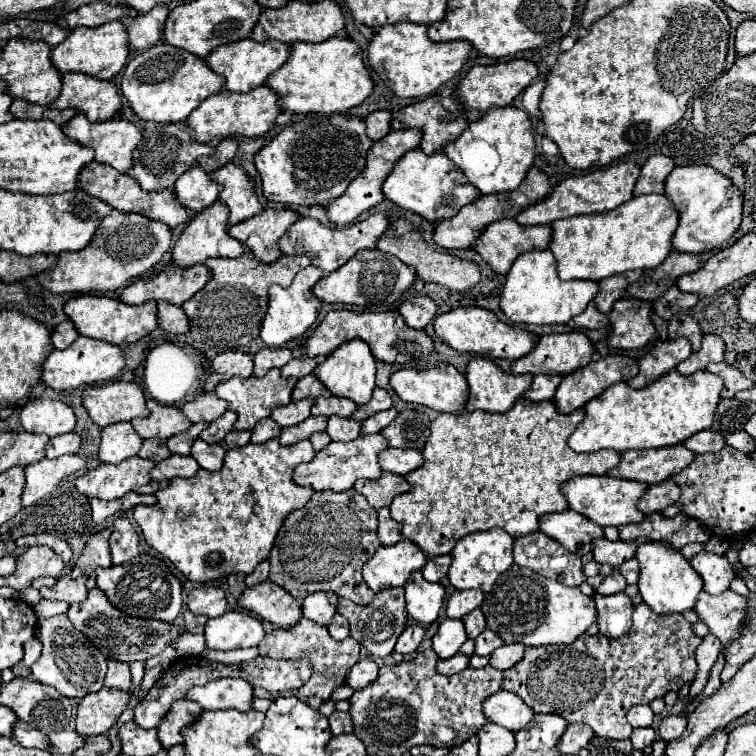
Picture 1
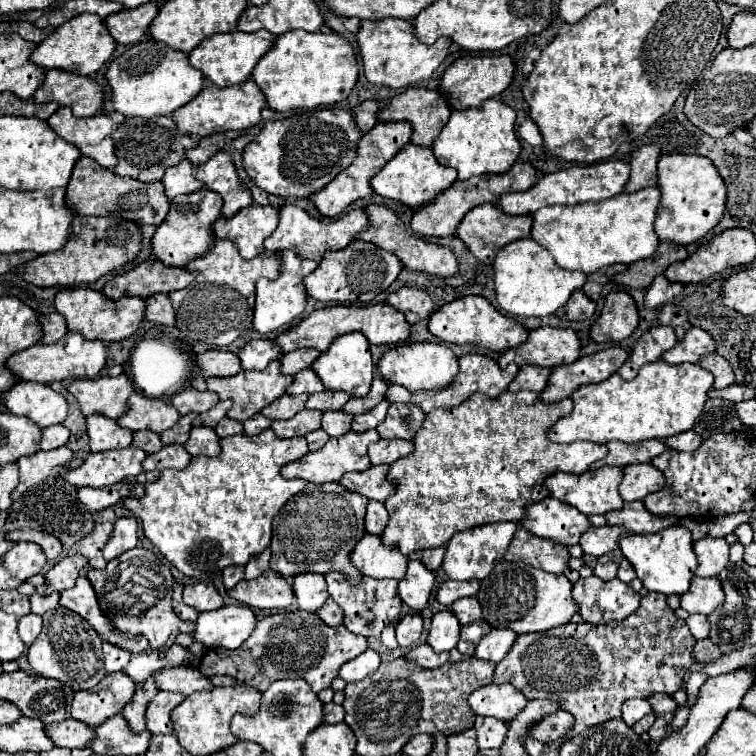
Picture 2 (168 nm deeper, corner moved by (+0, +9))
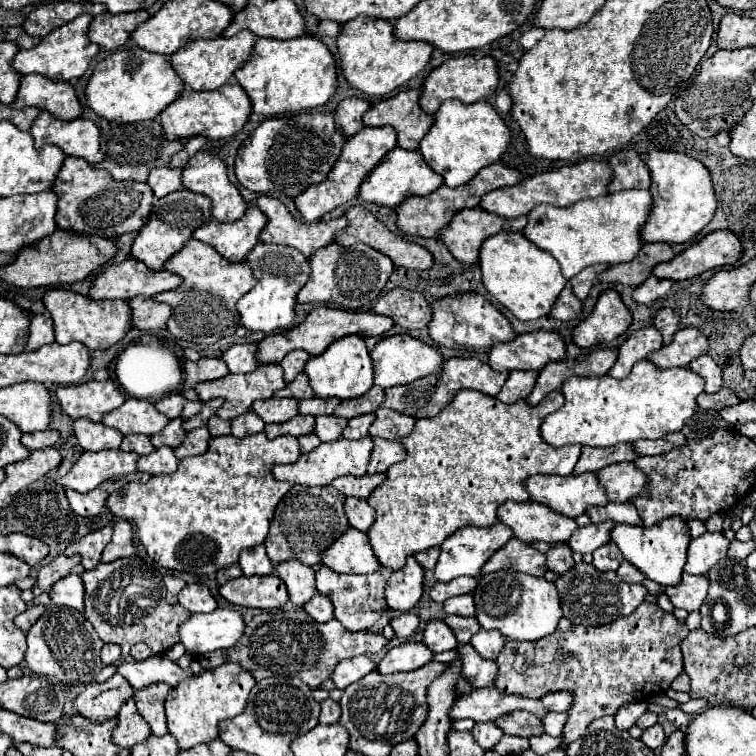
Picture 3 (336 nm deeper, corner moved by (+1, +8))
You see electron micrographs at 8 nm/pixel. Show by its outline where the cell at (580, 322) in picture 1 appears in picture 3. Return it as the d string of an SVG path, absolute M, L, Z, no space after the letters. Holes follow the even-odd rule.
M567 283L565 289L561 291L561 295L557 297L553 309L551 309L551 315L555 319L561 319L561 321L569 321L569 319L577 319L581 315L581 301L573 295L571 291L571 285Z

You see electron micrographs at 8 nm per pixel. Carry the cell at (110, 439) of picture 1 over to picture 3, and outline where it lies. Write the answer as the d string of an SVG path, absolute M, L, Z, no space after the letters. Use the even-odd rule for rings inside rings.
M89 419L73 421L73 433L83 451L103 451L103 449L119 449L121 431L111 429L103 423L93 423Z

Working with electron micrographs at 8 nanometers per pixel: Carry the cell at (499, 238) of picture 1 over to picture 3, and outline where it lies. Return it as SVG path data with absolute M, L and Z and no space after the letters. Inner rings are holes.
M481 207L475 209L461 209L455 217L445 225L439 233L443 245L451 251L451 255L467 265L477 265L479 247L481 243L501 231L523 231L527 217L505 219L493 213L483 211Z

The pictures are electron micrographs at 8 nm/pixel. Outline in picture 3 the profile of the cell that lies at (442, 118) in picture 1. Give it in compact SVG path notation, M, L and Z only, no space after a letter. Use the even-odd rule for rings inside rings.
M401 91L395 97L375 103L365 115L365 127L393 127L397 131L397 145L401 149L417 149L417 143L429 131L431 115L419 107L419 91Z

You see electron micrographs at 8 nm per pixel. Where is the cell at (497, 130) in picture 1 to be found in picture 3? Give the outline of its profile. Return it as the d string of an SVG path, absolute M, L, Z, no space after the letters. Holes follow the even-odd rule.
M443 101L433 115L433 125L419 143L419 151L425 163L443 177L447 187L459 187L473 179L479 169L499 161L511 143L511 133L499 113L487 103L477 101L465 105L461 101Z

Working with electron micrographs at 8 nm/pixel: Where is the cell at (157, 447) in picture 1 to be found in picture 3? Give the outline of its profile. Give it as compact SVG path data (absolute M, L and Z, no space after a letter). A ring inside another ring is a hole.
M125 435L121 441L121 451L135 451L137 455L149 455L153 453L153 445L149 441L149 437L145 435Z

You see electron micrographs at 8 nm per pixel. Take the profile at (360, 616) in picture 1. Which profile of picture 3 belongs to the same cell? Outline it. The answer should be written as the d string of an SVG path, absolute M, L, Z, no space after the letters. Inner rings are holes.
M319 567L315 573L315 587L319 595L325 595L331 599L335 607L335 619L343 623L345 629L349 631L365 631L369 629L383 611L385 607L385 583L389 579L389 571L381 569L371 575L341 575L335 571L329 571L329 567Z

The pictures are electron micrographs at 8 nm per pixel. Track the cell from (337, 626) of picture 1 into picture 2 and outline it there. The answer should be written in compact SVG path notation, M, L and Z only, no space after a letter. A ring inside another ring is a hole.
M332 598L326 600L326 606L322 606L322 610L318 610L318 614L322 616L322 620L328 626L342 626L344 624L344 612Z

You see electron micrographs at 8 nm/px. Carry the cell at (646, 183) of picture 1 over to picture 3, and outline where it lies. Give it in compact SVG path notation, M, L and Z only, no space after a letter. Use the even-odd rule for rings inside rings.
M623 149L609 157L609 165L613 169L613 179L607 185L607 189L623 191L623 189L649 189L651 175L645 165L645 161L633 151Z

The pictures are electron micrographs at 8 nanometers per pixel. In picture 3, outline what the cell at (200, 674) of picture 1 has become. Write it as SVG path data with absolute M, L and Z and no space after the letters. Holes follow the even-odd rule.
M127 699L117 715L117 727L111 735L111 741L119 747L127 747L131 749L133 745L137 743L143 743L151 731L149 731L149 725L145 723L145 719L139 715L133 699ZM131 745L131 747L129 747Z

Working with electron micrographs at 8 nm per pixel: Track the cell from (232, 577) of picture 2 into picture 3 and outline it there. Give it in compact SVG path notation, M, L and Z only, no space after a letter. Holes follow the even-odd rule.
M235 563L235 565L229 565L229 567L225 567L225 569L221 569L221 571L217 573L217 583L219 583L219 585L223 585L227 579L241 577L241 575L243 575L243 571L241 571L239 563Z

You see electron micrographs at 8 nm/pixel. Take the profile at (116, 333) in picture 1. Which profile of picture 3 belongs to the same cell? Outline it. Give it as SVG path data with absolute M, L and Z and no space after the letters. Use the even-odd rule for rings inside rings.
M51 289L43 297L43 305L53 319L55 341L59 345L79 341L91 351L109 349L131 329L131 311L125 301L93 301L73 291Z

